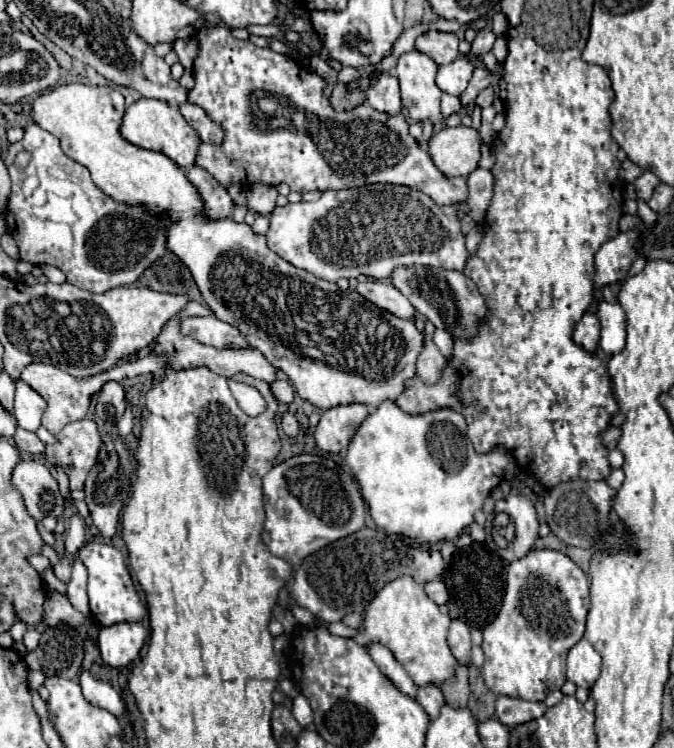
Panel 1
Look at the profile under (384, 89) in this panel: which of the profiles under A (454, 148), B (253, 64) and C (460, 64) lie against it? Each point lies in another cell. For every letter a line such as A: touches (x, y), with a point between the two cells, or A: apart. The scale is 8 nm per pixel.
A: apart
B: touches (381, 110)
C: apart

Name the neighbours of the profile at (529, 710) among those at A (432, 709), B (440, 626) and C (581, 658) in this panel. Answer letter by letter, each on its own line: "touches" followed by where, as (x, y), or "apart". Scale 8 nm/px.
A: apart
B: apart
C: apart

